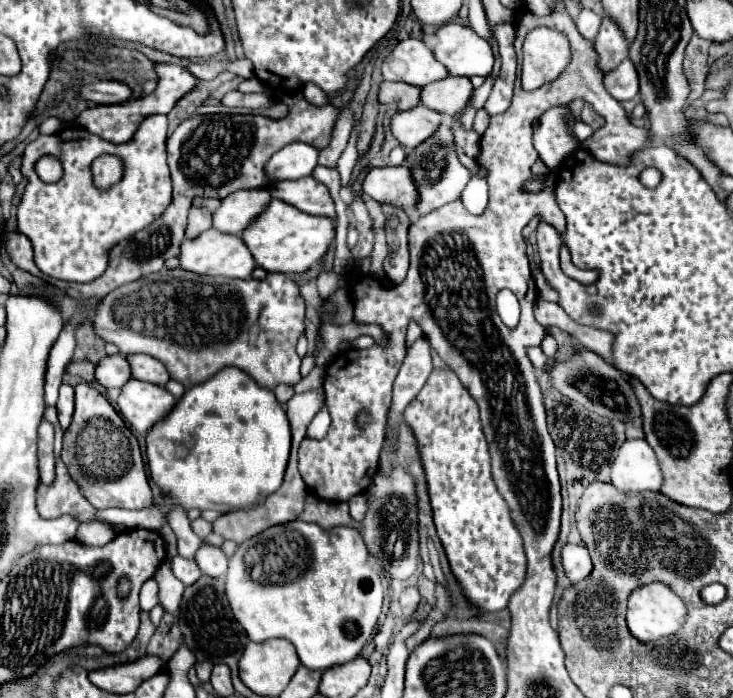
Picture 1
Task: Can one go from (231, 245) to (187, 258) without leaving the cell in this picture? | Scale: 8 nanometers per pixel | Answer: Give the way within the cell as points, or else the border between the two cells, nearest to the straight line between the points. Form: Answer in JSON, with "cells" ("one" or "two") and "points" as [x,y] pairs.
{"cells":"one","points":[[209,251]]}

